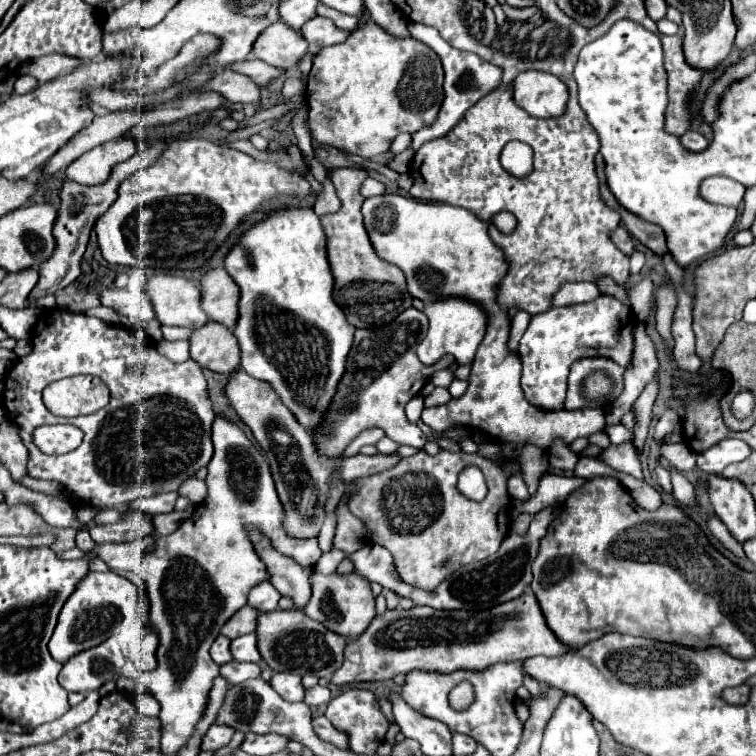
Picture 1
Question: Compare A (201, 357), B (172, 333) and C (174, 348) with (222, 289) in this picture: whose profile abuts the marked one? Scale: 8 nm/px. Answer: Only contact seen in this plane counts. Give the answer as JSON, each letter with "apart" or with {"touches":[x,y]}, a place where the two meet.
{"A":{"touches":[220,323]},"B":"apart","C":"apart"}

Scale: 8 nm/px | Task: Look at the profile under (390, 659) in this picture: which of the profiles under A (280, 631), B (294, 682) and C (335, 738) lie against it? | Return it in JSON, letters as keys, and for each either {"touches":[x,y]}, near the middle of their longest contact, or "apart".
{"A":{"touches":[342,660]},"B":"apart","C":"apart"}

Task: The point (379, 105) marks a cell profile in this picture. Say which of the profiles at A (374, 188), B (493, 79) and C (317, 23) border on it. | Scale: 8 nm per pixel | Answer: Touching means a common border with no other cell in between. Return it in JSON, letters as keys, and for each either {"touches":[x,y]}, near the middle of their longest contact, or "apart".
{"A":"apart","B":{"touches":[442,84]},"C":{"touches":[332,45]}}

